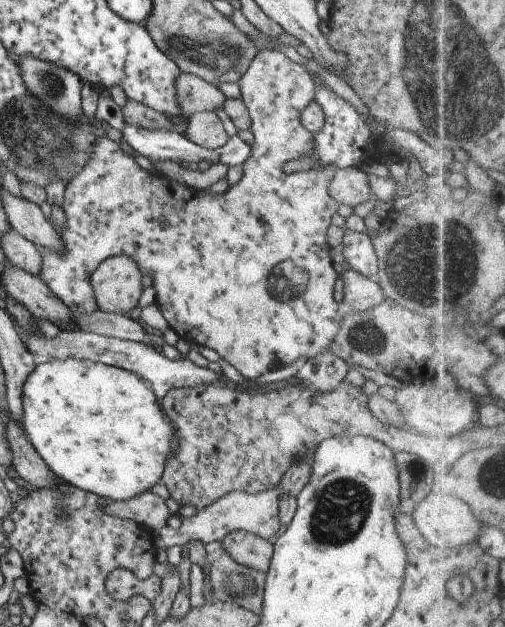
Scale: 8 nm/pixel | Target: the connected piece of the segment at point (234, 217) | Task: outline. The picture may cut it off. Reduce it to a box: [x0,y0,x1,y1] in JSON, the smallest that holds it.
[39,50,384,380]

